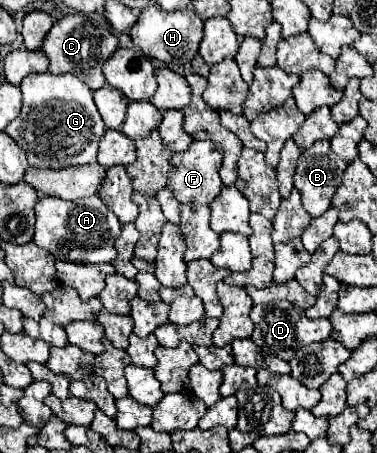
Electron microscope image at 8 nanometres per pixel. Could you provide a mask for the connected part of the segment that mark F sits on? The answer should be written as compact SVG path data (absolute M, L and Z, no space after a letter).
M194 141L192 147L188 147L182 153L174 153L170 159L170 173L168 173L168 189L174 193L174 197L182 203L200 203L200 205L210 205L220 189L222 181L218 175L222 151L212 143L212 141Z

